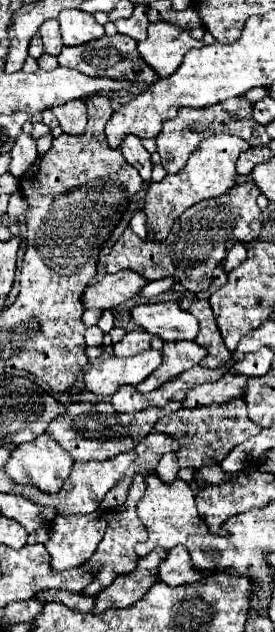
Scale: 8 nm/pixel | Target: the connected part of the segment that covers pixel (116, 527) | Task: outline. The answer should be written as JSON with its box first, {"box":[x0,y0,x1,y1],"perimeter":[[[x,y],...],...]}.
{"box":[83,473,147,595],"perimeter":[[[135,473],[133,475],[133,483],[129,487],[127,501],[121,507],[107,511],[107,531],[105,531],[105,537],[99,543],[95,555],[87,563],[87,567],[93,567],[96,573],[93,582],[83,589],[85,595],[97,595],[101,589],[109,586],[118,575],[131,573],[137,567],[139,555],[135,553],[135,545],[139,541],[147,539],[147,531],[145,531],[143,523],[141,523],[141,519],[137,515],[137,503],[139,503],[143,493],[145,493],[145,477],[141,473]]]}

